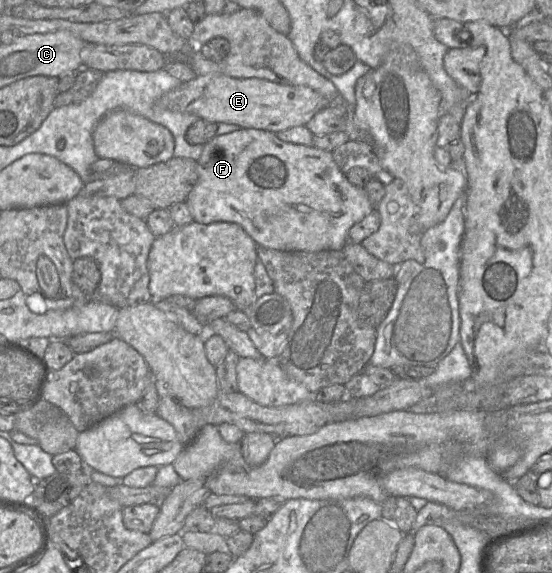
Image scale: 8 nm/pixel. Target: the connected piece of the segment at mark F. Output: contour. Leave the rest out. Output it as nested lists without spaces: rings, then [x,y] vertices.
[[[239,129],[216,135],[203,145],[197,160],[198,180],[189,193],[187,204],[193,221],[202,224],[230,222],[240,225],[257,246],[279,251],[343,250],[347,233],[376,207],[364,188],[351,184],[329,151],[281,141],[273,132]]]

